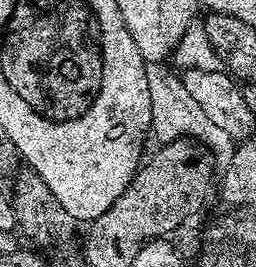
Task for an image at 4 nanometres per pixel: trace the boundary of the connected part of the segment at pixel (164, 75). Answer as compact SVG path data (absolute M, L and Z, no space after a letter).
M158 65L149 70L147 86L150 88L152 133L157 142L168 144L171 141L190 138L212 153L215 162L225 165L233 157L236 142L222 127L217 127L184 88L183 80L168 69Z

